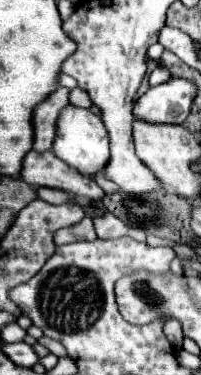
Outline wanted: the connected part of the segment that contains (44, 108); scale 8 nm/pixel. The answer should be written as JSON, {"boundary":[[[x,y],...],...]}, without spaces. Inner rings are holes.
{"boundary":[[[59,86],[55,88],[43,102],[39,102],[33,110],[33,150],[45,152],[53,146],[55,138],[55,120],[59,110],[69,102],[69,90]]]}

